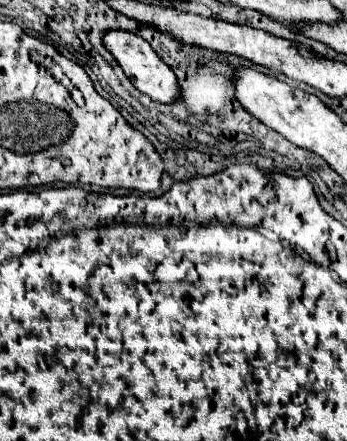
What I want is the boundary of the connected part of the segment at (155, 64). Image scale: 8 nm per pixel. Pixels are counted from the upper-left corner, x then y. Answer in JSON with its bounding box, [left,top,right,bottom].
[103,30,179,104]

